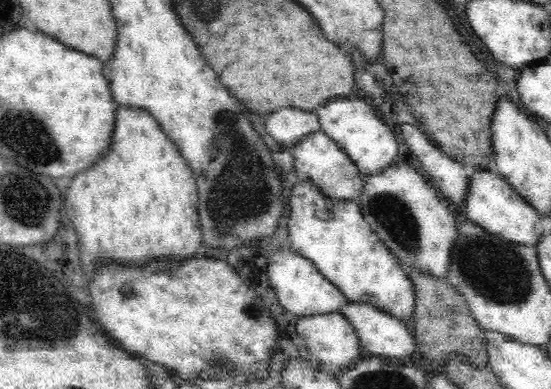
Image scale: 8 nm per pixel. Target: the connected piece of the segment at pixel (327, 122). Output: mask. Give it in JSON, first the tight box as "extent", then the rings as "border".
{"extent":[315,97,398,176],"border":[[[351,97],[329,100],[315,108],[315,114],[322,131],[349,157],[361,176],[382,171],[396,158],[398,150],[392,125],[377,117],[368,100]]]}

